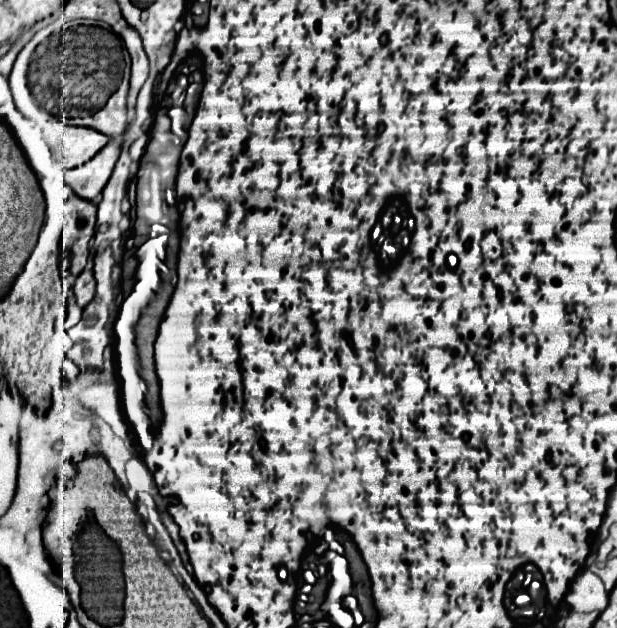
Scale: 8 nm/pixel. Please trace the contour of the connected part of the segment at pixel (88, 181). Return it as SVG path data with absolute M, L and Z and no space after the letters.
M107 144L93 160L89 160L79 168L69 170L65 182L69 184L73 194L81 196L83 200L95 202L95 198L105 188L117 158L119 158L119 148L113 144Z

